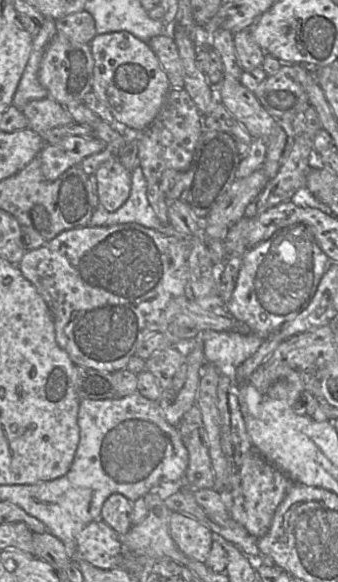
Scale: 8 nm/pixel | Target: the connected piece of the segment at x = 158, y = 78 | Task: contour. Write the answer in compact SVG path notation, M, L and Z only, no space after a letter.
M126 31L96 35L89 44L94 59L92 93L109 107L116 121L136 130L146 129L171 89L153 50L147 42Z

